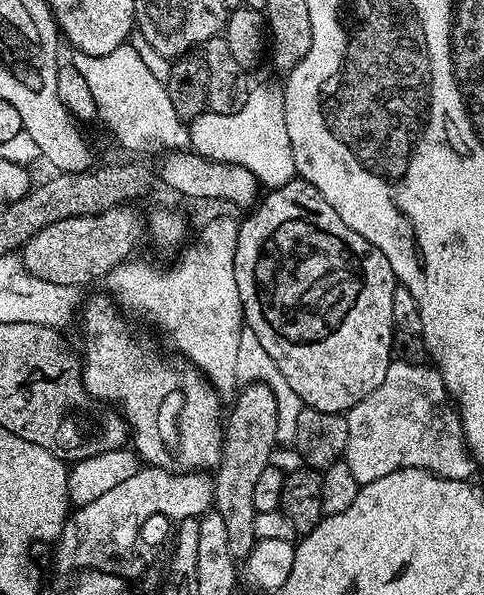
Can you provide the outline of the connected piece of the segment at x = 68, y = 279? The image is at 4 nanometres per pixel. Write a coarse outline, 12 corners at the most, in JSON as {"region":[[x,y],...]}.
{"region":[[135,206],[66,217],[22,248],[42,281],[83,289],[133,258]]}

